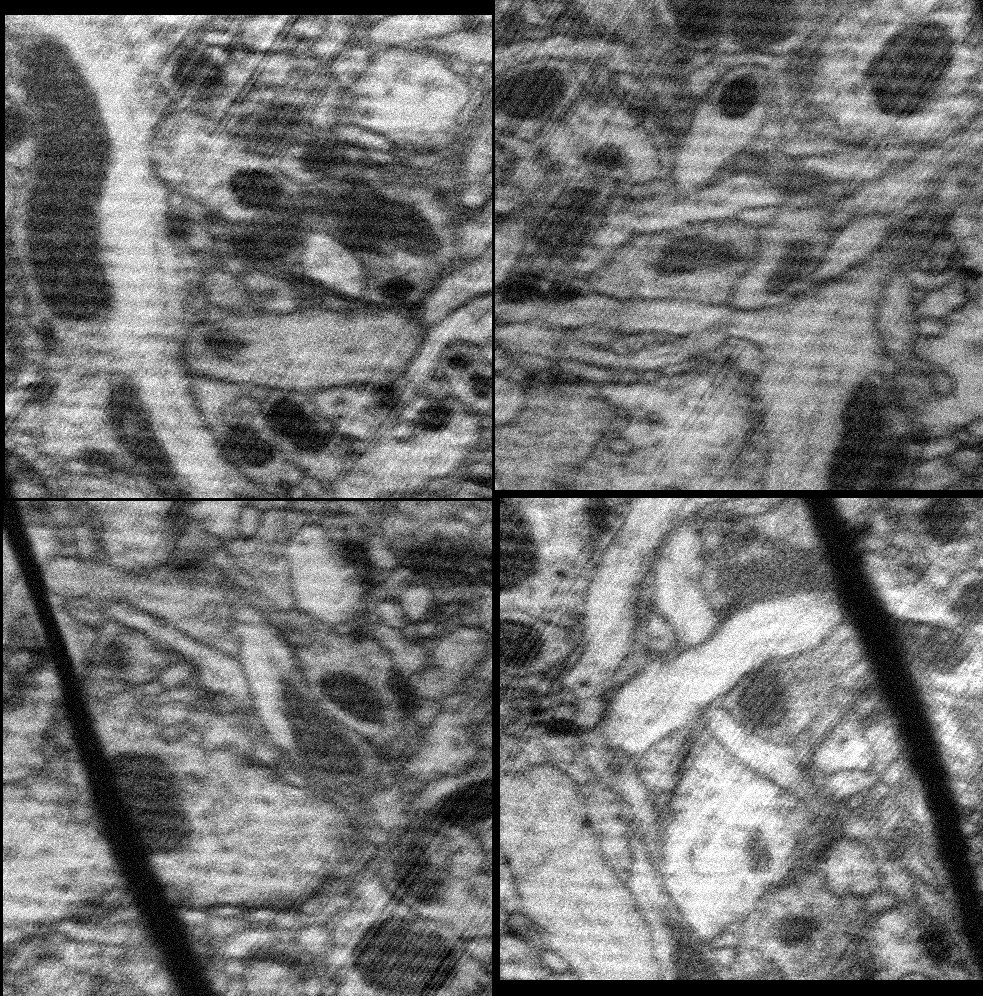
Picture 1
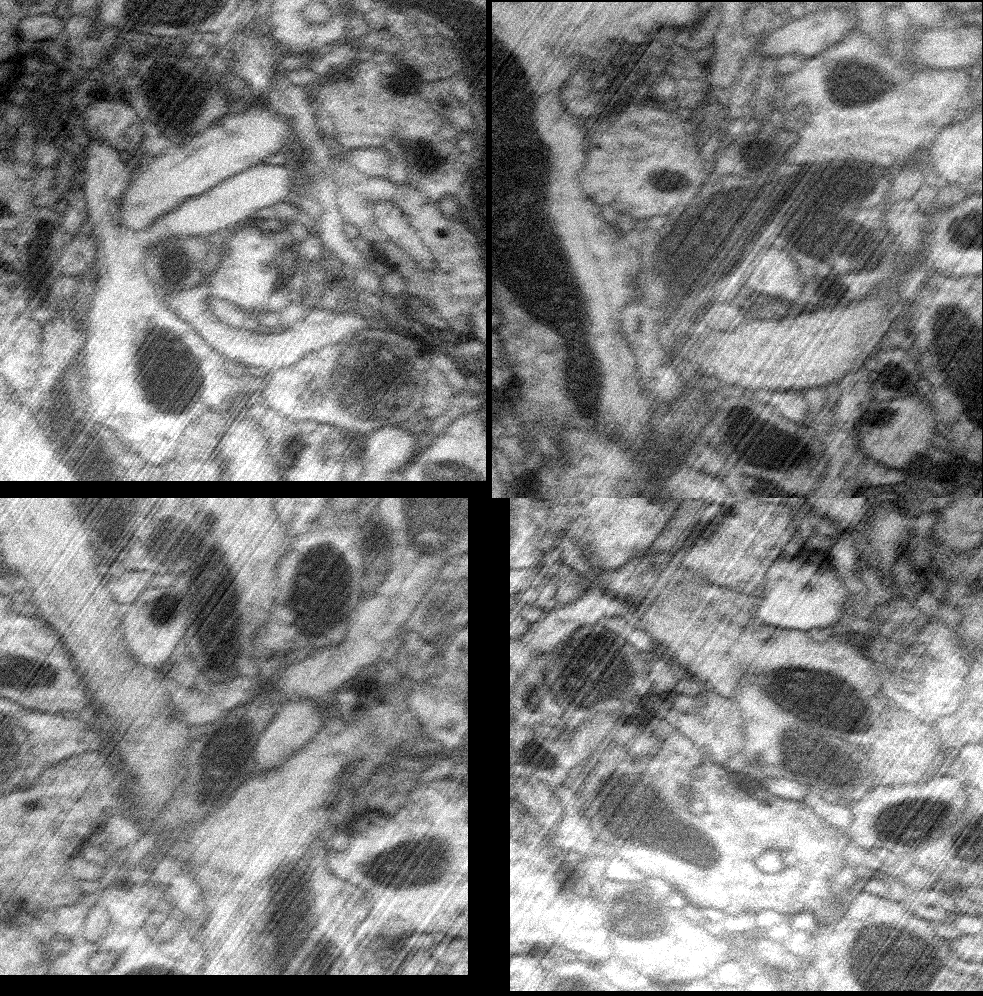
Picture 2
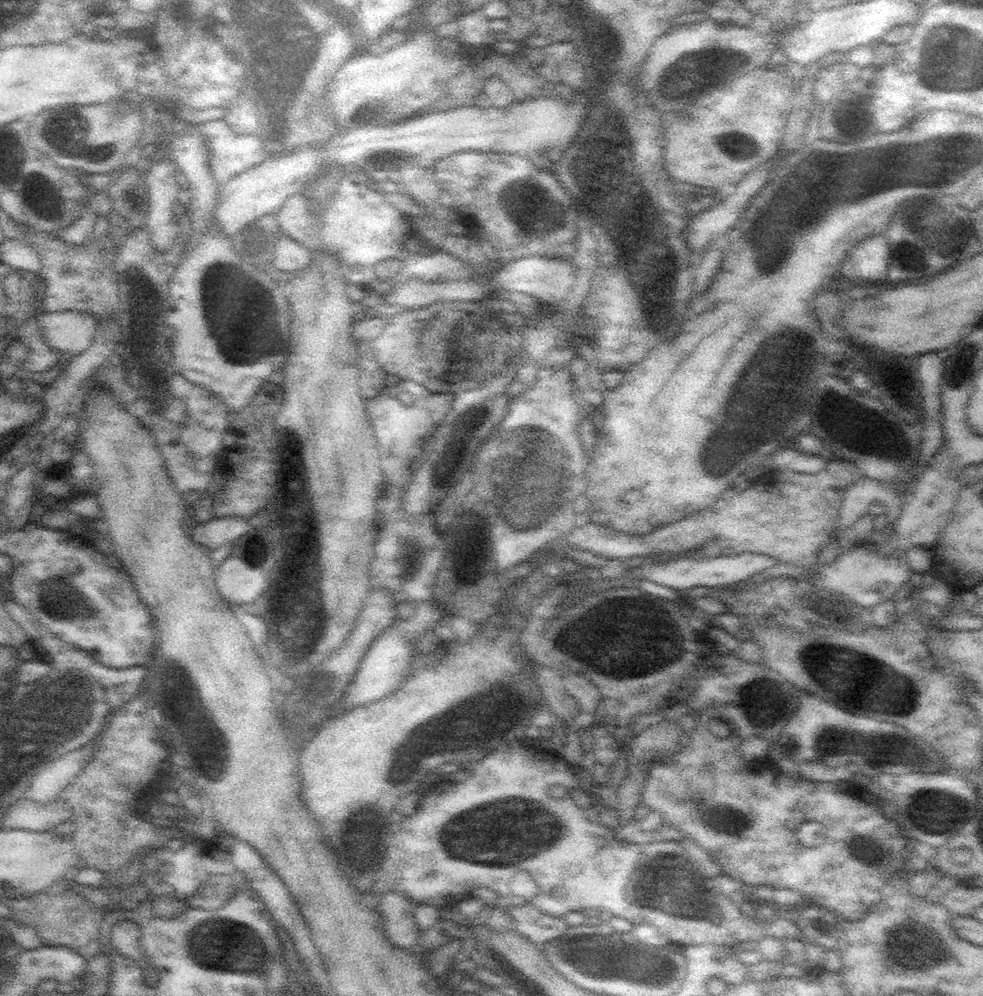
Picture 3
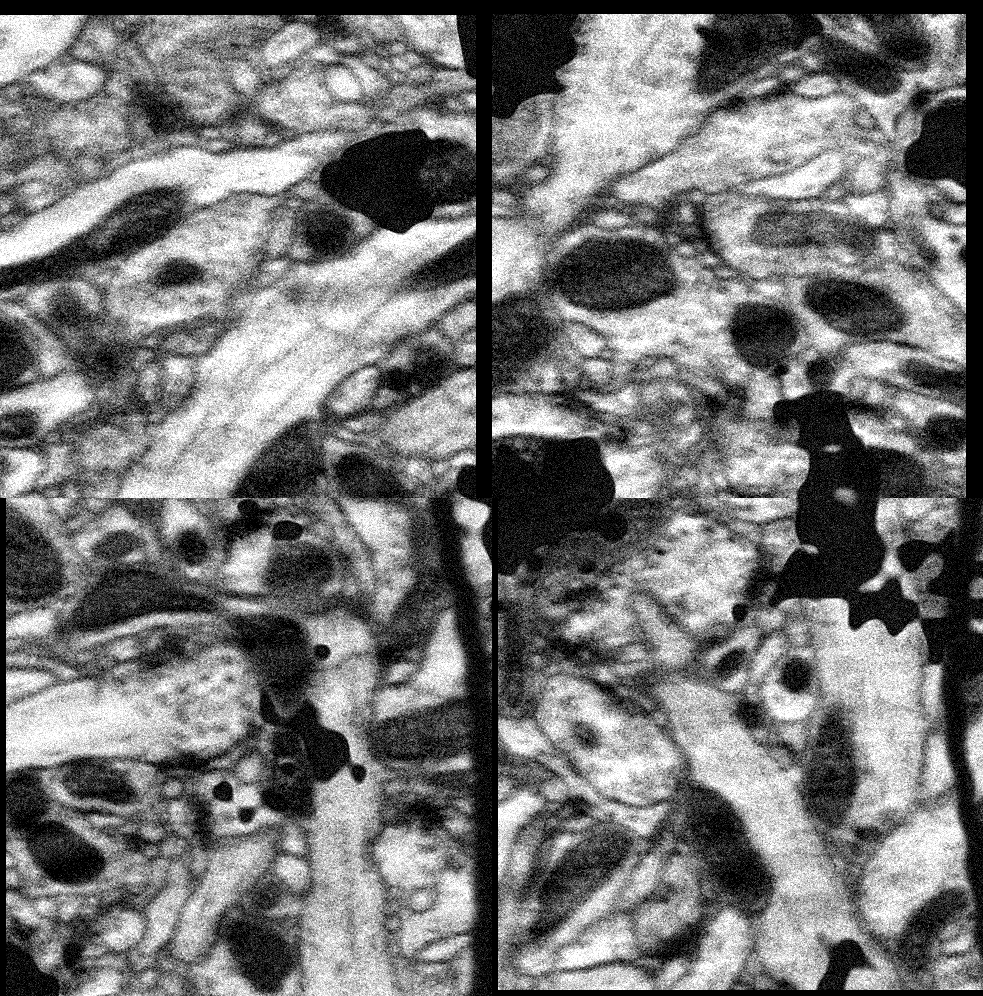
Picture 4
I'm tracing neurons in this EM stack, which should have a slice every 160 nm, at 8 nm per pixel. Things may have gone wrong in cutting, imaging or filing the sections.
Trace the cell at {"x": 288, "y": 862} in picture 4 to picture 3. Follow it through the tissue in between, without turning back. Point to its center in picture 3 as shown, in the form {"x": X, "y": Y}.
{"x": 289, "y": 254}

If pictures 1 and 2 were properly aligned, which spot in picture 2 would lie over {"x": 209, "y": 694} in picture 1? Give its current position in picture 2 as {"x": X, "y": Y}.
{"x": 689, "y": 699}

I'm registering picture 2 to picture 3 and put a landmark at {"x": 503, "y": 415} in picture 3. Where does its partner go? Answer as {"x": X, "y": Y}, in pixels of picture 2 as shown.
{"x": 427, "y": 445}

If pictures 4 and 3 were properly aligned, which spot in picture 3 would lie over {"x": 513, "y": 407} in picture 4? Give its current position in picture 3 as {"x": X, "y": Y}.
{"x": 523, "y": 765}

